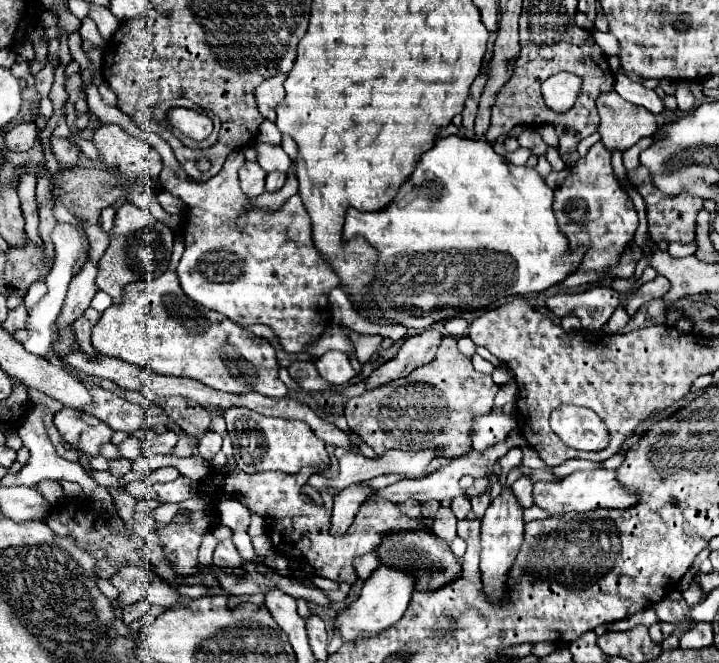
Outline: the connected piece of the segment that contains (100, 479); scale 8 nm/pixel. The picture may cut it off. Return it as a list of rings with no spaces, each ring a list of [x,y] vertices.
[[[89,471],[91,477],[95,477],[95,481],[101,485],[101,487],[119,487],[119,489],[125,489],[125,485],[121,485],[117,481],[117,477],[113,477],[109,471]]]

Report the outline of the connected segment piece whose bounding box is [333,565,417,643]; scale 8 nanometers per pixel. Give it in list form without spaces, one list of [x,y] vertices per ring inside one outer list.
[[[381,565],[365,581],[359,599],[353,605],[349,605],[347,611],[343,611],[335,617],[333,623],[339,627],[343,641],[355,643],[361,637],[371,637],[371,635],[381,633],[383,629],[395,625],[403,617],[403,613],[411,601],[411,593],[415,591],[415,583],[417,583],[415,575],[405,573],[401,569],[395,569],[395,567],[389,567],[389,565]]]

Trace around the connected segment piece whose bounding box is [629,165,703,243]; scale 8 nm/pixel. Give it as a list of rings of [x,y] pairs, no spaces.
[[[637,167],[637,175],[629,175],[629,181],[631,185],[635,185],[641,193],[641,197],[645,199],[645,205],[647,205],[647,225],[649,225],[649,235],[655,243],[659,241],[679,241],[679,243],[689,243],[693,241],[695,237],[695,219],[697,219],[697,213],[699,213],[699,207],[703,207],[703,199],[701,197],[693,197],[689,193],[679,193],[675,197],[671,195],[665,195],[661,191],[657,191],[653,187],[653,181],[651,181],[651,173],[645,169],[645,167]]]

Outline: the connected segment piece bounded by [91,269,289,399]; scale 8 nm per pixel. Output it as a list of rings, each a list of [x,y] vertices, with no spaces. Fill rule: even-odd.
[[[169,269],[165,275],[153,281],[135,281],[123,289],[123,301],[103,311],[99,323],[93,327],[91,345],[97,353],[117,357],[133,365],[147,367],[155,373],[179,375],[197,379],[211,389],[225,393],[261,393],[265,397],[285,397],[287,387],[277,377],[279,365],[275,349],[267,339],[259,339],[229,319],[215,317],[213,321],[205,313],[183,313],[183,309],[199,309],[185,297],[177,273]],[[241,365],[241,379],[235,379],[235,371]]]

